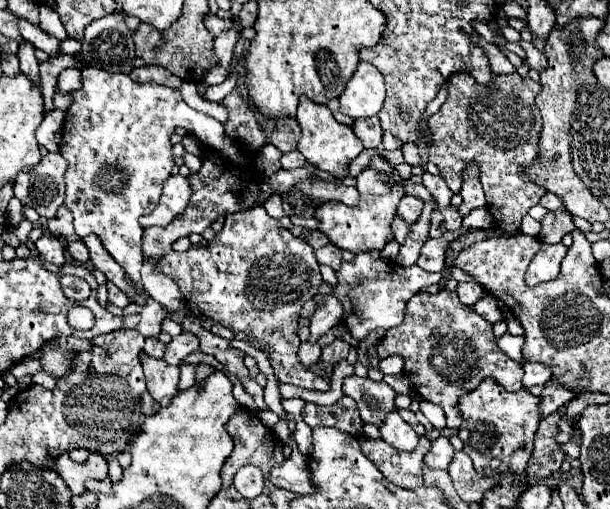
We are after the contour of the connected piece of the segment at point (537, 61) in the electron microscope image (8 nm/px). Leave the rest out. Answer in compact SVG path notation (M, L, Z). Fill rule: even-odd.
M521 39L519 45L521 45L521 47L525 49L525 53L527 53L527 63L529 63L529 67L531 67L531 69L537 69L539 73L545 71L545 67L547 67L545 55L543 55L541 51L537 51L531 41L523 41L523 39Z

